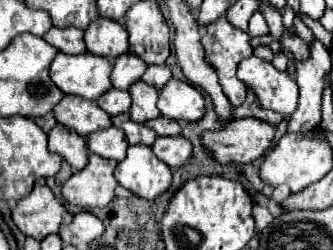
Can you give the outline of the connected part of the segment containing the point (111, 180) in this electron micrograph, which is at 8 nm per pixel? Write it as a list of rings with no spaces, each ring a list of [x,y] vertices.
[[[90,153],[88,165],[64,183],[64,199],[72,205],[80,205],[86,209],[106,207],[114,199],[114,191],[118,187],[118,181],[114,177],[116,165],[116,161]]]

